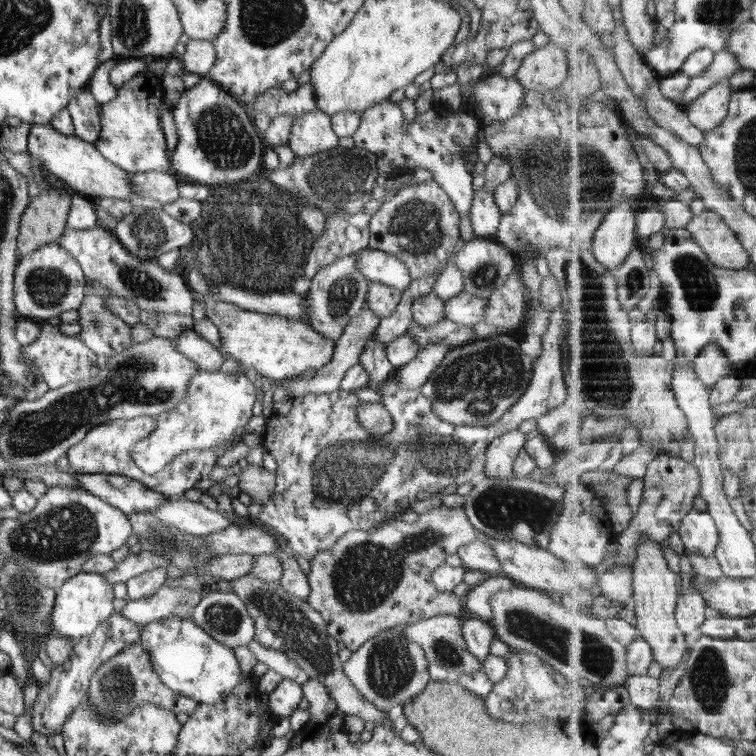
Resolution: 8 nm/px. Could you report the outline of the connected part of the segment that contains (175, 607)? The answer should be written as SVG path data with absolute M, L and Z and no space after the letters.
M163 585L150 598L128 601L120 614L122 618L144 626L174 615L182 618L190 617L200 600L201 595L187 586L170 588Z

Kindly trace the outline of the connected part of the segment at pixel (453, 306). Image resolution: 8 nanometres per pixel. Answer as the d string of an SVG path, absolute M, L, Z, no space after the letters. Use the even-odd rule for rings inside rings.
M462 291L445 301L445 318L460 325L475 325L484 318L486 298Z

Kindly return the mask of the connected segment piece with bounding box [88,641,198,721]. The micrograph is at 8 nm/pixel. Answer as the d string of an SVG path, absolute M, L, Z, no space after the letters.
M136 641L129 644L122 652L101 664L90 680L88 698L97 713L107 721L122 720L131 713L135 706L151 704L172 711L191 715L198 705L195 700L174 693L160 680L152 666L151 654Z

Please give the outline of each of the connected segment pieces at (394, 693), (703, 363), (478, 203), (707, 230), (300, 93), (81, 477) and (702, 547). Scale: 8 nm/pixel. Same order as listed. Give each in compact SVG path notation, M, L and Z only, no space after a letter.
M396 626L375 634L360 648L351 651L343 664L346 677L358 693L385 712L394 706L403 706L411 698L420 695L430 682L429 662L424 656L424 650L420 645L408 642L403 628L404 626Z
M710 344L705 352L695 360L700 378L712 388L735 372L733 360L724 352L720 344Z
M478 190L474 194L469 211L469 219L474 234L496 241L500 217L500 210L498 210L498 206L494 202L493 194L490 194L488 190Z
M706 209L702 214L696 214L687 227L718 266L740 270L749 268L752 264L752 255L747 246L744 246L739 234L728 224L725 216L720 212Z
M302 84L294 92L284 92L282 88L268 88L266 94L256 98L251 111L264 112L268 118L276 119L278 115L300 117L317 110L316 93L312 85Z
M74 473L74 476L77 478L80 488L119 508L127 515L155 510L160 502L168 501L166 495L127 476L80 473Z
M694 509L684 519L683 528L680 528L679 533L684 535L688 548L692 548L694 554L718 556L720 527L710 511Z

